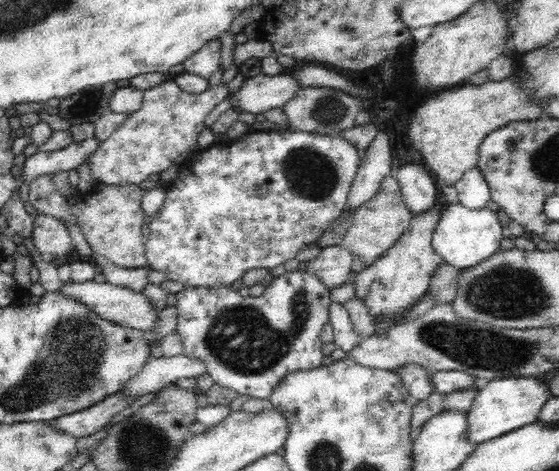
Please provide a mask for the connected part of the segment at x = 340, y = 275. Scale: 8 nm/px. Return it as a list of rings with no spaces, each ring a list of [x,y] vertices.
[[[342,245],[322,247],[319,254],[315,258],[308,260],[303,265],[303,268],[312,272],[327,289],[339,288],[353,277],[352,254]]]

